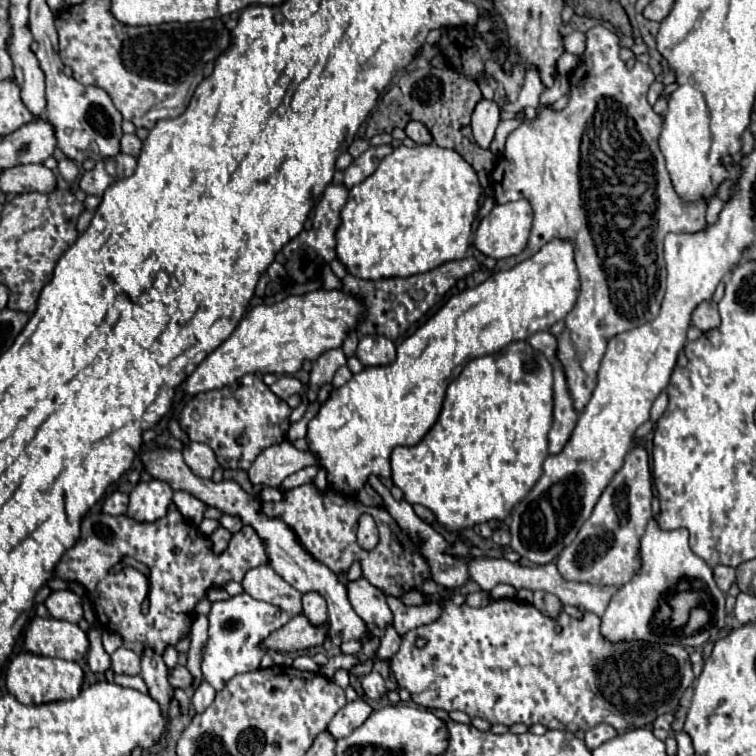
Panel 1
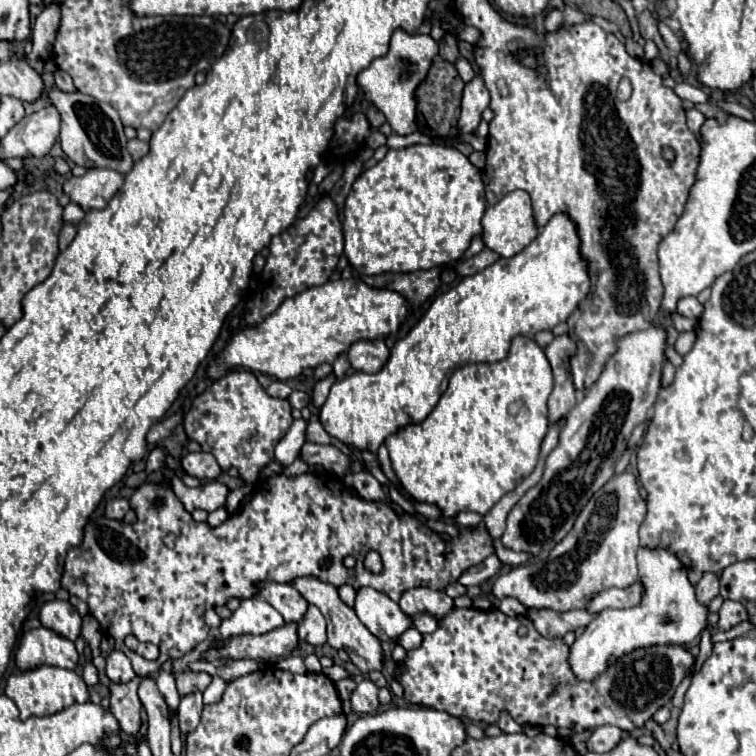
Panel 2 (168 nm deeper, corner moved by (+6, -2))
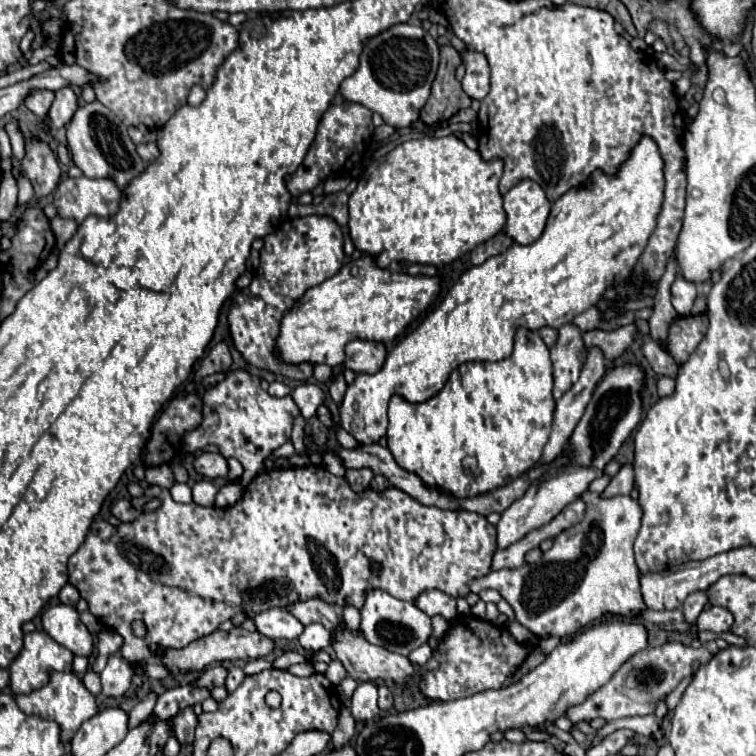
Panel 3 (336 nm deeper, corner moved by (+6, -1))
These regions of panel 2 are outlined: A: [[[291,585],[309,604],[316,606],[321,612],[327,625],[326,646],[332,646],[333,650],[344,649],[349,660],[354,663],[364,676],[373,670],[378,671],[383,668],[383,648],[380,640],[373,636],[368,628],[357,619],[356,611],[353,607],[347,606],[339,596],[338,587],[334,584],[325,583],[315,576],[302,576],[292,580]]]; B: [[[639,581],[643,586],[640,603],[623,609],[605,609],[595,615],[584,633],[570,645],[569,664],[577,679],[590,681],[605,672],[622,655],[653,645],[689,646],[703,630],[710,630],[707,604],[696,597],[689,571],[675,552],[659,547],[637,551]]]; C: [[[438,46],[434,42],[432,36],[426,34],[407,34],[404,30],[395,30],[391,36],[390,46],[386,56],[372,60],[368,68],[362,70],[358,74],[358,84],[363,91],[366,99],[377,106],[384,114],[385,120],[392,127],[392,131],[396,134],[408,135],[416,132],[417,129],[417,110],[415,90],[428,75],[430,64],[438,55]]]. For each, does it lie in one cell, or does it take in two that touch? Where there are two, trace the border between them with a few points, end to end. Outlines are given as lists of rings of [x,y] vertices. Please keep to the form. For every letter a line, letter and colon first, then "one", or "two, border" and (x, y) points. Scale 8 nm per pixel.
A: one
B: one
C: one

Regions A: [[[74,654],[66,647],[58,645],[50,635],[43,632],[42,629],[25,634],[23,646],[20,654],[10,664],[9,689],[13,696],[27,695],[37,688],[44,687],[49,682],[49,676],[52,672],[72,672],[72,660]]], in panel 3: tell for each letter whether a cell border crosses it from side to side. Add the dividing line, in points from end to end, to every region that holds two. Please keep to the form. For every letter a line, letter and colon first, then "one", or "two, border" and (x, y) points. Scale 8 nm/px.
A: one

